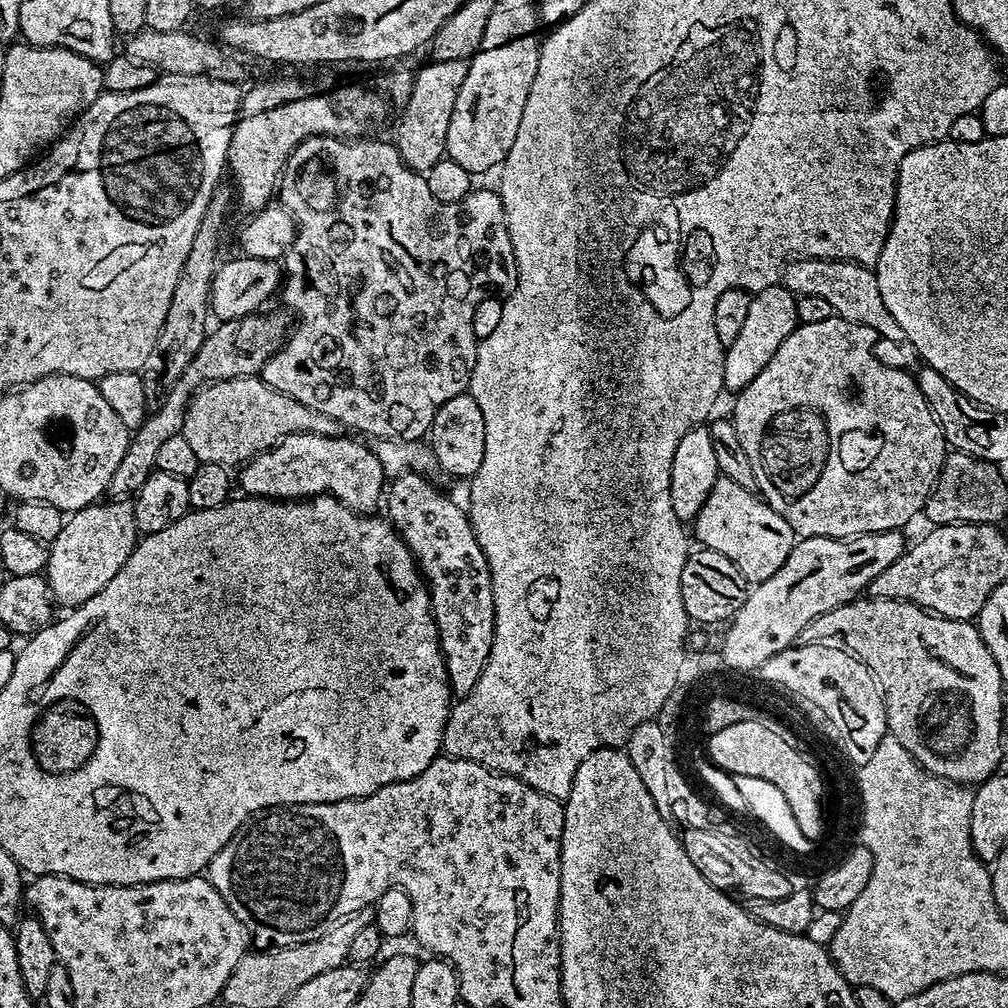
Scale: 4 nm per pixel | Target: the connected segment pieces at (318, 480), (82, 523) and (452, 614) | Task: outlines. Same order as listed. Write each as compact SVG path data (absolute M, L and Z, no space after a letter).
M299 432L286 437L270 450L260 452L253 460L239 469L238 488L244 496L265 496L268 500L307 500L310 496L330 495L338 498L348 508L356 512L372 514L377 511L376 503L381 503L386 488L386 477L378 458L367 443L347 440L347 435L319 436L313 432Z
M112 498L107 502L109 504L97 502L81 512L71 513L62 526L62 534L58 534L49 547L46 579L53 601L57 605L65 604L65 609L78 608L94 598L94 594L122 570L138 543L131 503L124 498Z
M403 472L395 477L386 488L386 516L404 539L404 545L411 550L428 585L432 598L432 617L436 619L440 649L444 651L444 665L448 671L448 687L452 689L453 697L459 698L474 690L474 682L478 682L494 642L494 590L486 554L482 554L478 546L478 538L468 520L467 511L461 505L459 508L446 493L439 492L432 482L418 472Z

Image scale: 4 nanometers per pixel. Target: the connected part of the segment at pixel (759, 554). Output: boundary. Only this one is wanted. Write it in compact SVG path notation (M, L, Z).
M725 476L714 482L714 490L710 490L710 498L706 498L706 506L702 506L696 516L694 527L701 540L699 543L718 554L726 554L749 582L759 582L774 575L782 562L790 558L798 539L790 522L773 510L767 500L738 486L738 482L730 482Z

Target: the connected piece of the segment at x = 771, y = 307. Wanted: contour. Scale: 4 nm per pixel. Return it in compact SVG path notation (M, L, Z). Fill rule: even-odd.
M787 286L767 288L755 293L750 302L750 310L746 314L746 322L743 323L738 338L734 338L734 342L724 349L725 389L729 393L732 391L732 394L738 394L746 386L750 386L750 382L754 382L754 378L758 378L758 374L762 374L766 362L770 362L770 358L774 358L778 346L782 346L784 339L796 327L798 327L796 296Z

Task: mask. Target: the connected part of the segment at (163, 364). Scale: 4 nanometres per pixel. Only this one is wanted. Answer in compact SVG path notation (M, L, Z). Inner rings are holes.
M223 188L213 192L206 214L198 226L198 234L194 234L194 246L190 246L190 254L186 254L186 262L182 262L178 283L174 286L174 298L170 298L170 310L166 310L166 322L162 322L158 342L154 342L154 350L150 358L146 358L142 369L149 413L159 412L172 387L182 378L186 366L190 366L194 354L198 354L210 328L210 324L207 324L207 320L210 320L208 295L218 267L216 254L220 244L220 228L228 210L228 199L231 201L234 196L230 188Z

